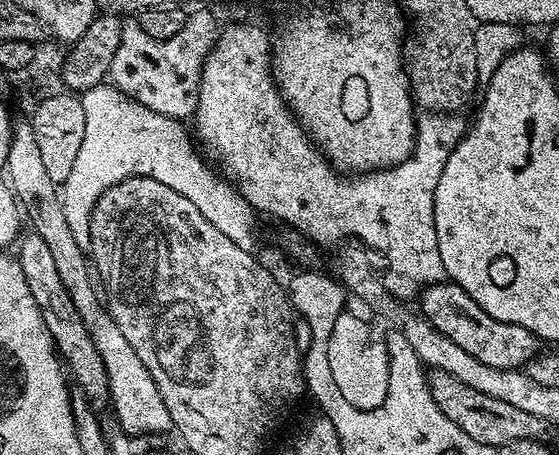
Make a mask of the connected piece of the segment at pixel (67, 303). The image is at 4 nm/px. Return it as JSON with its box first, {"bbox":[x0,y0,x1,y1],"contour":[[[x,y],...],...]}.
{"bbox":[18,231,109,402],"contour":[[[27,231],[18,238],[18,247],[19,269],[23,272],[23,278],[31,292],[31,298],[34,299],[39,314],[43,317],[45,327],[49,331],[52,341],[55,342],[56,350],[61,354],[66,368],[67,365],[71,368],[76,383],[92,402],[106,402],[109,394],[105,363],[102,362],[101,355],[98,354],[97,347],[94,346],[93,339],[90,338],[90,333],[86,330],[85,323],[82,322],[81,315],[73,305],[73,301],[65,289],[65,284],[61,283],[61,278],[57,275],[56,264],[53,263],[48,244],[41,239],[41,235],[34,231]]]}

